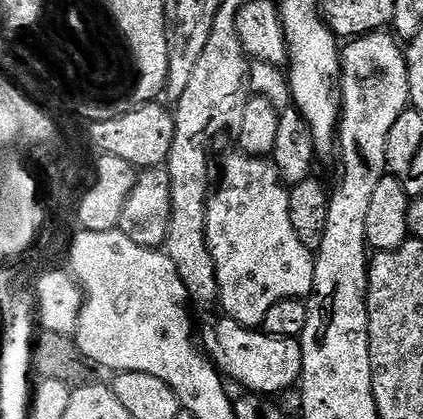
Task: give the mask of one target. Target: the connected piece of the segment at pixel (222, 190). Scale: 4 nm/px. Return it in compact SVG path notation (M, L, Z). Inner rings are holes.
M242 152L223 166L223 179L218 179L213 193L207 200L207 247L213 256L222 313L248 328L262 327L269 308L286 298L306 299L313 288L315 254L293 232L293 220L289 220L290 189L277 172L275 163L267 158L254 158Z

